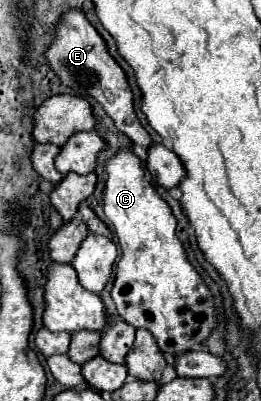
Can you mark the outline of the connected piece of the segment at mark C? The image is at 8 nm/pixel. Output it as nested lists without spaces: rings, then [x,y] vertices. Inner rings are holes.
[[[118,151],[106,165],[104,213],[116,229],[122,249],[110,293],[118,313],[136,329],[150,329],[162,353],[178,357],[198,349],[216,327],[214,297],[186,257],[168,203],[144,179],[140,159],[132,151]]]

